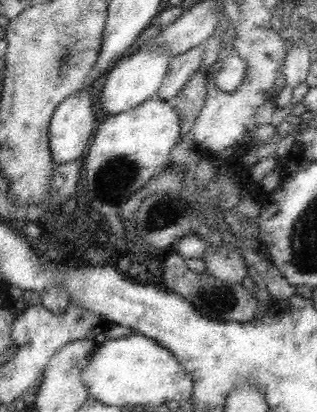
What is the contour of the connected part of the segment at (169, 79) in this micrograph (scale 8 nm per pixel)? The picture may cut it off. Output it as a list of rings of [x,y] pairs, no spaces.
[[[200,44],[174,56],[169,63],[169,70],[160,82],[160,88],[156,90],[155,98],[162,100],[174,100],[175,96],[180,92],[182,86],[186,84],[186,80],[194,75],[195,71],[201,66],[202,58],[204,57],[204,50],[206,44]]]

